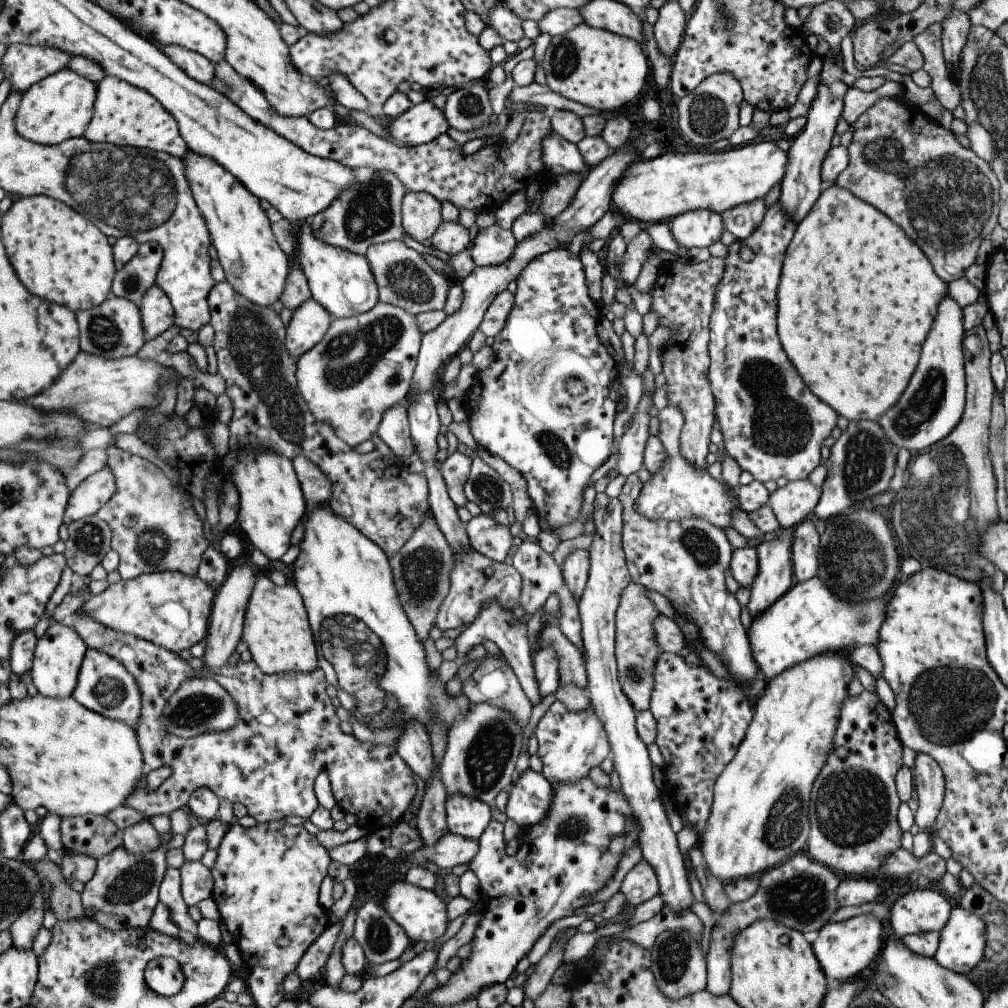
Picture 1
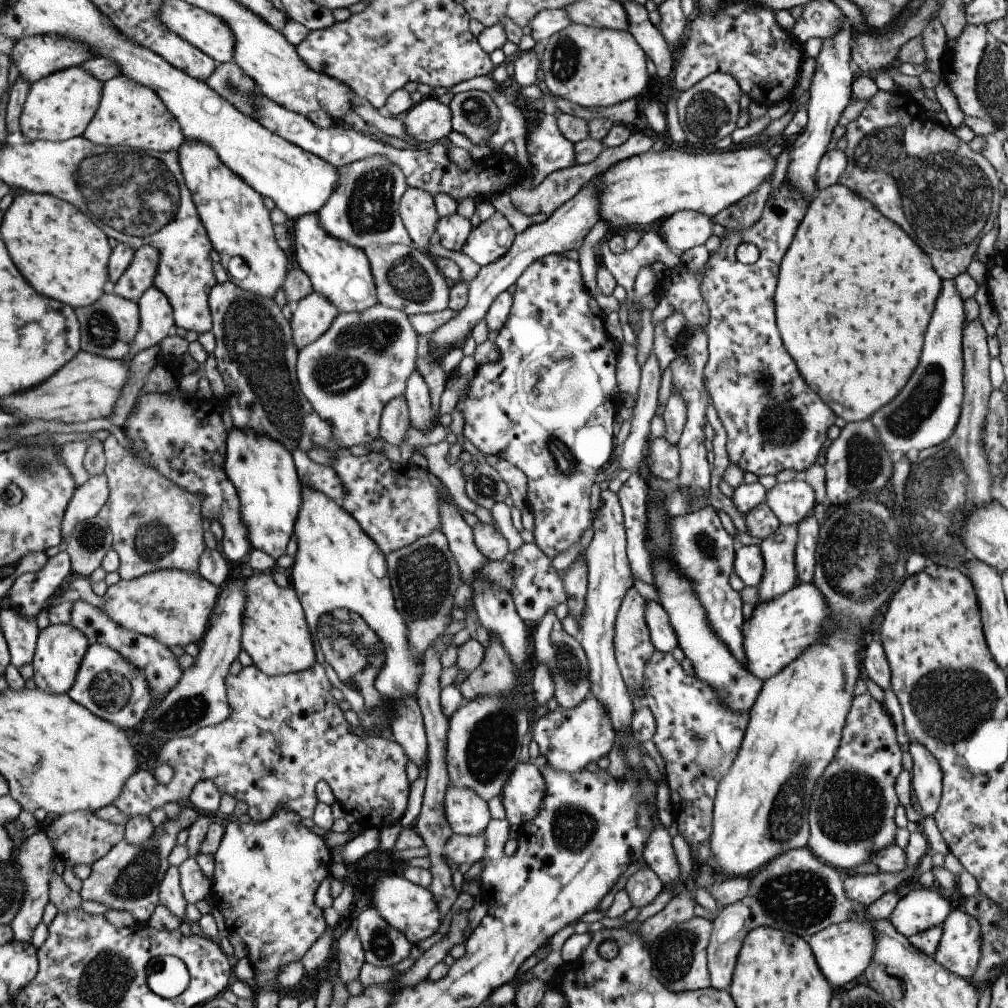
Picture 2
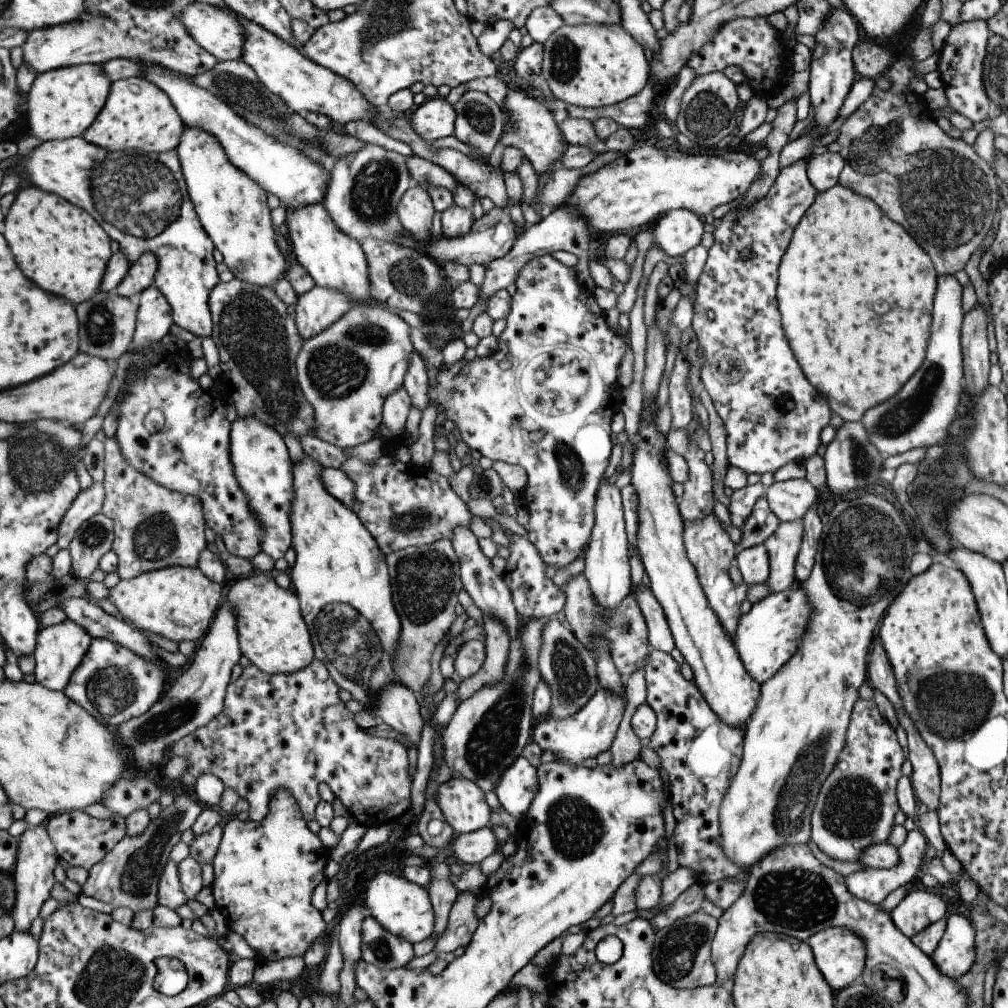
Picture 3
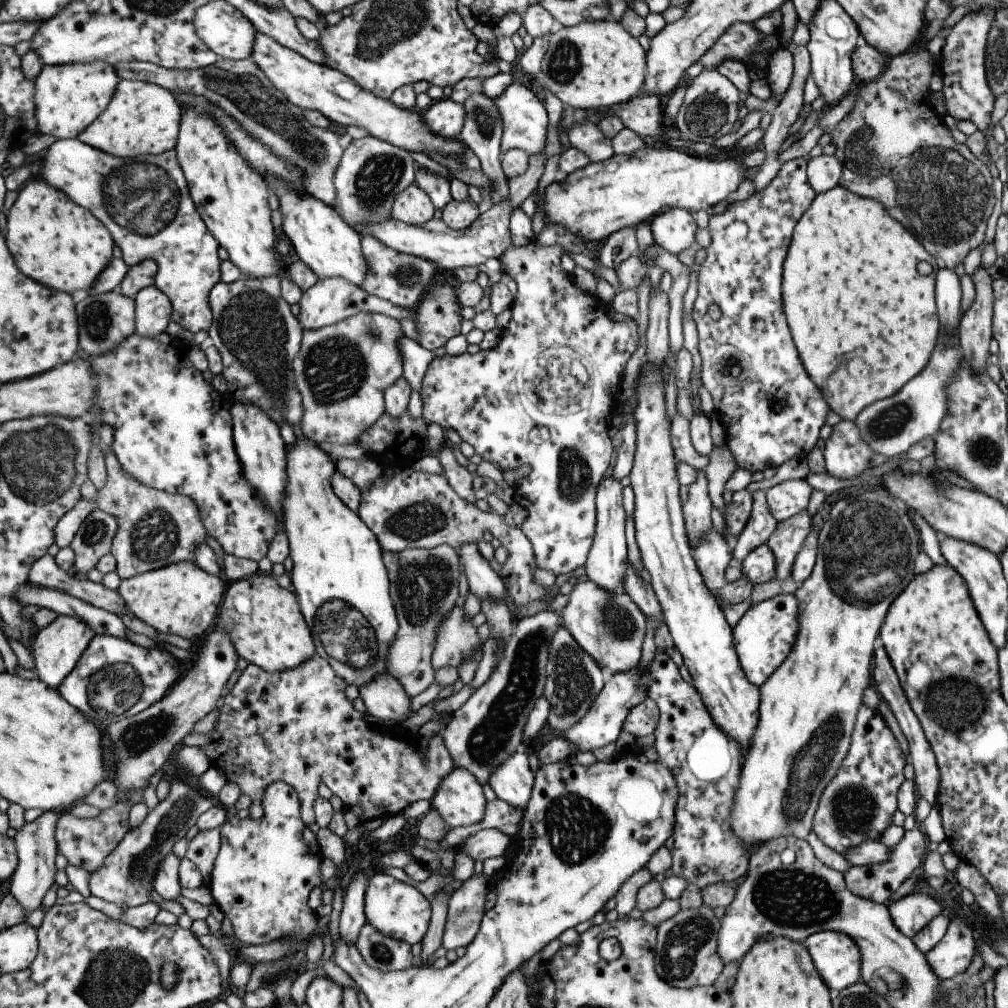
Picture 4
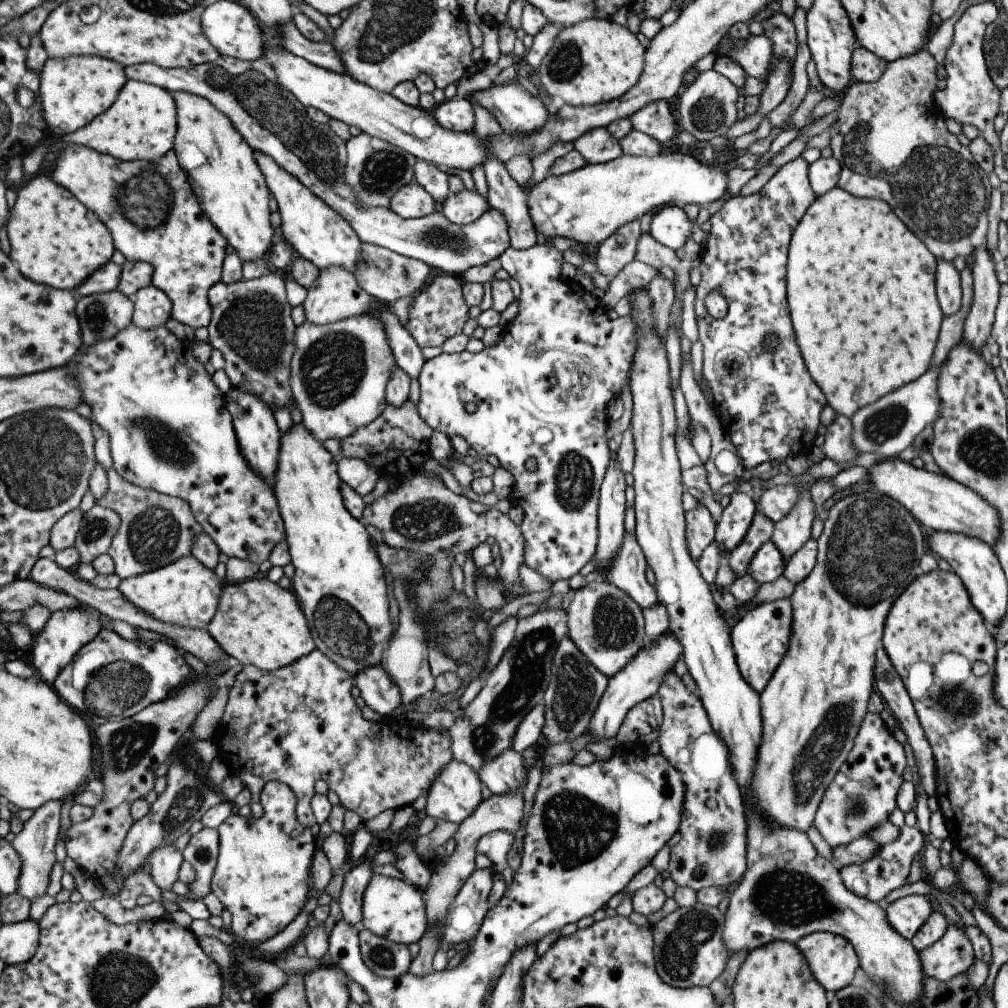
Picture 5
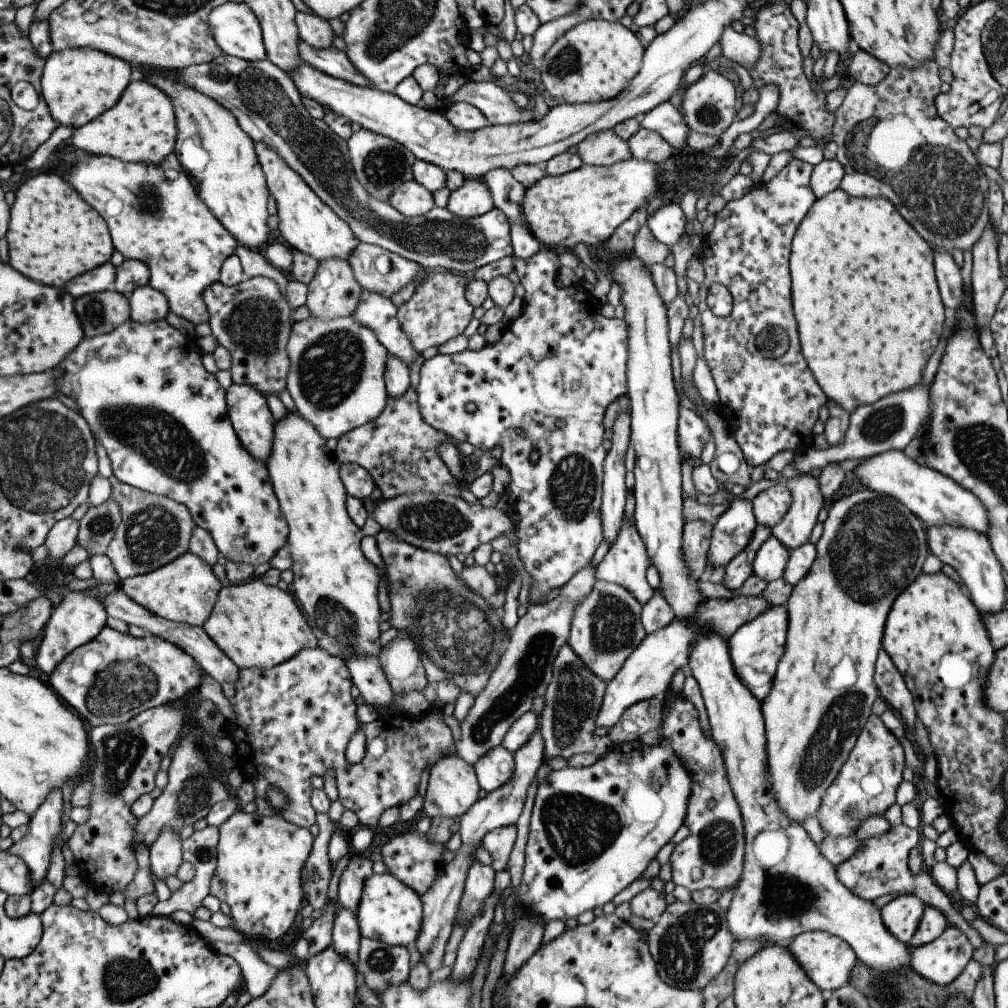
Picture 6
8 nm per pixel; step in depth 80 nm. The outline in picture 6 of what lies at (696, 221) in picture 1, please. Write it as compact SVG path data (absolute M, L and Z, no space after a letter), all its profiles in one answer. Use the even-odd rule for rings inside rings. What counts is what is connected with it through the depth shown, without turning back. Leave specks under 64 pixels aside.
M674 198L646 217L645 226L651 231L656 241L670 247L684 233L685 222L685 216Z

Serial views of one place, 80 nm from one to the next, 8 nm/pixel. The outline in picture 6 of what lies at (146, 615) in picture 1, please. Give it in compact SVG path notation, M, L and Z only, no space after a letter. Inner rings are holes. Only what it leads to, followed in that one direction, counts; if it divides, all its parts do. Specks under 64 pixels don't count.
M188 550L160 569L124 579L121 589L133 600L163 618L201 627L211 616L213 605L219 596L219 588L221 584L213 576L209 563Z

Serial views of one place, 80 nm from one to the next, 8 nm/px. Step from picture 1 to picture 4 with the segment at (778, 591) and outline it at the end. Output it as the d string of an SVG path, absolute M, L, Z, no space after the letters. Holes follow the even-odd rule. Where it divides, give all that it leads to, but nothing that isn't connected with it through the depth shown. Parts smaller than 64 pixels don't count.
M806 509L776 524L765 544L771 549L776 562L774 578L790 577L790 568L806 536L810 533L811 518Z

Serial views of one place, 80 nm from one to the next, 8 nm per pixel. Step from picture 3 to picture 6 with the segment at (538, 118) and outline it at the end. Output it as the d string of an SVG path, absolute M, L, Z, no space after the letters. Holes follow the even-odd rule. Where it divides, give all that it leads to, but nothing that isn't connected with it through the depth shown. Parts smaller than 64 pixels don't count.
M467 78L447 100L451 103L469 103L485 115L489 125L535 120L531 117L531 111L517 107L508 92L497 87L493 81L475 82Z

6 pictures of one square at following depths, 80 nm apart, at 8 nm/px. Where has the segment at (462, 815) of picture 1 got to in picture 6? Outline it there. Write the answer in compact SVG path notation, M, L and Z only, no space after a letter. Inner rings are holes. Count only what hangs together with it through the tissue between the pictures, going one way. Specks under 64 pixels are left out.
M443 755L429 768L426 791L422 797L422 809L429 818L460 817L478 799L479 789L472 765L457 755Z

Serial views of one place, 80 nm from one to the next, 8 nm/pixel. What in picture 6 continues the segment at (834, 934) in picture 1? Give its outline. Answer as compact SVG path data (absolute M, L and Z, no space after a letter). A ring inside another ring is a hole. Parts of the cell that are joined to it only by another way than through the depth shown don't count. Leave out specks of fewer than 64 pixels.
M805 931L785 943L785 948L792 954L807 978L813 982L820 992L823 992L823 990L832 991L847 984L847 982L851 982L849 975L857 962L856 956L851 947L840 938L825 931Z

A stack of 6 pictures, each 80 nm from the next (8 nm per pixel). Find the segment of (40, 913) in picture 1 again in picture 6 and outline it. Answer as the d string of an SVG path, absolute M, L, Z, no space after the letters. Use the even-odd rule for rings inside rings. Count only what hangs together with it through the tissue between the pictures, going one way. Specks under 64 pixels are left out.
M52 790L41 808L30 818L27 836L9 848L9 852L19 855L30 868L32 885L37 888L49 872L53 840L61 830L63 816L63 792Z

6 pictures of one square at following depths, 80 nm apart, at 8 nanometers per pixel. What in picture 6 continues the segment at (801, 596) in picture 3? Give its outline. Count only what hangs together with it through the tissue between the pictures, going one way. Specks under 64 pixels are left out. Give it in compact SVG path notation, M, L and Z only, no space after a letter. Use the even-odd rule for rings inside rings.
M784 605L769 606L753 620L741 625L727 640L729 658L735 676L749 694L760 703L770 691L776 664L784 651L787 611Z

